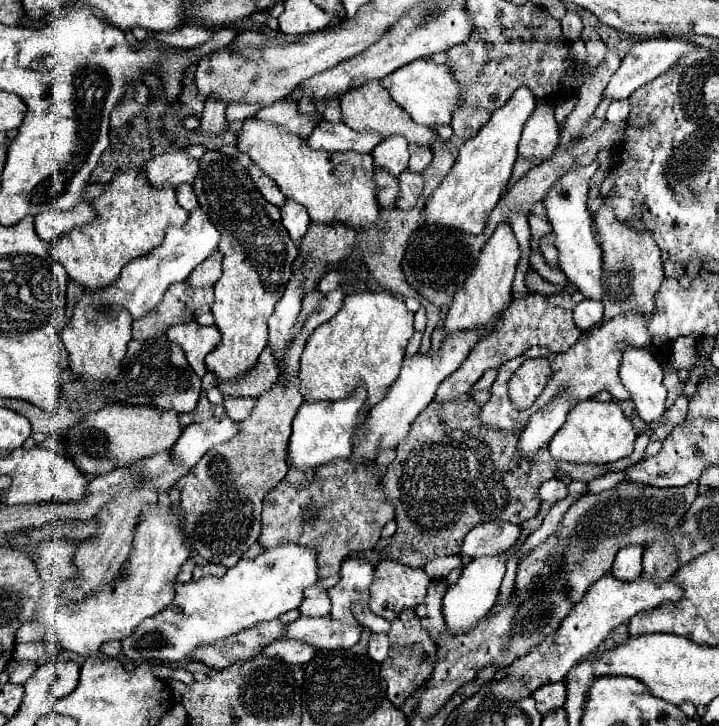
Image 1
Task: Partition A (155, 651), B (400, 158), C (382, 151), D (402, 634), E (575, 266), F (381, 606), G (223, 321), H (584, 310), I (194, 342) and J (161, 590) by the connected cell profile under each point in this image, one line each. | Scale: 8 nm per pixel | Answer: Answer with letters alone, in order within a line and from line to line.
A
B C
D
E
F
G
H
I
J

